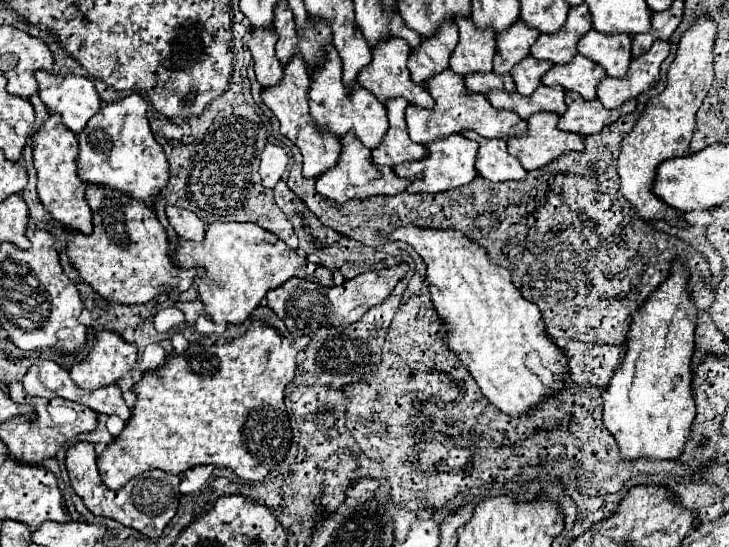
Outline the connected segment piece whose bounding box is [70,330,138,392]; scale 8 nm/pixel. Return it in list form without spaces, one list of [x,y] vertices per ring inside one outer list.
[[[100,332],[88,358],[70,368],[70,378],[82,390],[98,390],[116,384],[126,372],[134,370],[136,344],[124,342],[114,332]]]

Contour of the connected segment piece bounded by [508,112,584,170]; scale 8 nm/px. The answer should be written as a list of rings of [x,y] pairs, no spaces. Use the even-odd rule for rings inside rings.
[[[540,112],[536,116],[532,116],[528,122],[528,134],[526,136],[508,138],[508,152],[512,156],[516,156],[526,170],[538,170],[538,168],[554,162],[562,154],[570,152],[570,150],[582,150],[584,138],[578,134],[572,134],[572,132],[562,132],[558,128],[558,120],[560,120],[560,116],[550,114],[550,112]]]

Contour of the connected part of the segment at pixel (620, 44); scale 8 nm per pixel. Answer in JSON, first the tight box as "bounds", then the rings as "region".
{"bounds":[578,30,632,78],"region":[[[590,30],[584,40],[578,42],[578,52],[588,60],[600,64],[608,76],[624,78],[632,62],[630,36],[602,36],[598,30]]]}

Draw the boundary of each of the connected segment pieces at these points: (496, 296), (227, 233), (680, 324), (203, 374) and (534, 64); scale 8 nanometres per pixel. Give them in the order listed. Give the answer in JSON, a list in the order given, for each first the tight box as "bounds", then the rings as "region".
[{"bounds":[392,226,568,416],"region":[[[402,226],[392,232],[392,240],[408,242],[426,262],[426,284],[432,296],[432,306],[440,318],[440,338],[446,342],[448,350],[452,350],[464,368],[472,374],[482,394],[500,408],[502,414],[520,416],[534,408],[538,408],[546,398],[554,396],[554,392],[562,392],[566,388],[568,376],[568,356],[566,352],[554,344],[548,336],[542,314],[536,304],[522,298],[518,288],[510,280],[510,272],[498,264],[494,264],[486,250],[472,240],[468,240],[458,230],[428,230],[418,226]]]},{"bounds":[196,222,334,324],"region":[[[212,222],[206,228],[206,238],[198,244],[198,268],[206,270],[204,278],[196,278],[196,288],[200,294],[200,300],[206,308],[206,314],[216,322],[216,324],[244,324],[248,316],[252,314],[254,308],[258,308],[260,300],[266,296],[268,290],[282,286],[286,280],[292,276],[306,276],[306,280],[318,282],[322,286],[334,286],[332,272],[324,266],[316,266],[314,272],[310,272],[308,260],[290,250],[280,238],[270,234],[268,230],[254,226],[250,222],[238,224],[238,222]]]},{"bounds":[602,262,696,460],"region":[[[678,262],[670,274],[670,278],[656,290],[652,296],[648,296],[644,308],[634,314],[630,336],[626,342],[626,356],[622,362],[622,368],[612,376],[608,388],[602,394],[604,400],[604,426],[610,430],[610,434],[616,438],[620,458],[622,460],[638,460],[638,458],[650,458],[650,460],[678,460],[688,434],[690,424],[696,416],[694,410],[694,398],[692,398],[692,354],[694,354],[694,326],[696,326],[696,308],[690,300],[688,292],[688,274]]]},{"bounds":[98,324,310,490],"region":[[[256,324],[228,344],[192,344],[184,354],[174,354],[154,372],[144,372],[134,384],[138,396],[126,428],[98,456],[98,470],[104,484],[112,490],[122,488],[134,476],[158,468],[168,474],[180,474],[196,464],[214,464],[234,470],[242,480],[264,480],[284,458],[292,442],[288,414],[284,412],[284,388],[294,380],[298,354],[310,338],[284,338],[274,328]]]},{"bounds":[512,56,554,96],"region":[[[528,56],[526,60],[522,60],[522,64],[516,64],[512,68],[512,78],[514,78],[514,84],[516,84],[516,90],[522,94],[522,96],[530,96],[542,82],[542,76],[552,68],[554,64],[552,62],[546,62],[546,60],[536,60],[532,56]]]}]

